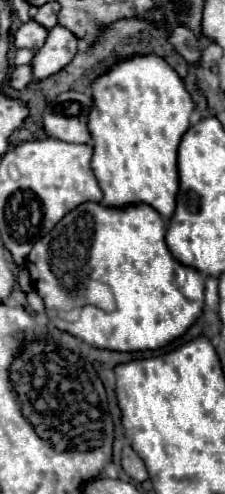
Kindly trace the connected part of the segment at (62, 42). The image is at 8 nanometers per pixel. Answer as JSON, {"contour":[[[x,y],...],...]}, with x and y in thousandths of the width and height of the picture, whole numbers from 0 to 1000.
{"contour":[[[249,51],[222,63],[196,95],[178,95],[151,111],[151,123],[142,123],[151,160],[160,164],[196,160],[213,152],[258,148],[276,136],[293,136],[338,111],[338,91],[347,91],[338,71],[311,59]]]}

